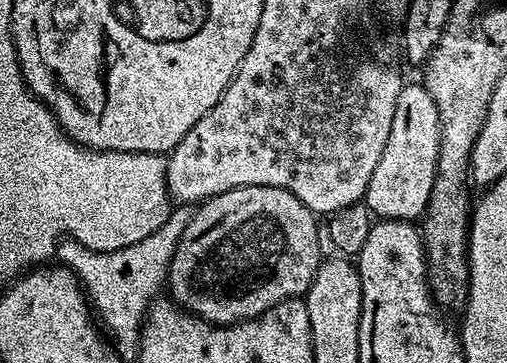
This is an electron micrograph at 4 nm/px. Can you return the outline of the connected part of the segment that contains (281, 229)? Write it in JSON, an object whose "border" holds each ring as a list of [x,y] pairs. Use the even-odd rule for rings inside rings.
{"border":[[[237,187],[197,204],[192,221],[188,221],[188,229],[184,229],[184,237],[180,237],[170,262],[169,298],[183,311],[199,315],[204,321],[229,325],[254,319],[285,299],[305,296],[318,266],[324,261],[324,239],[317,222],[314,212],[308,210],[291,191],[279,187]]]}

